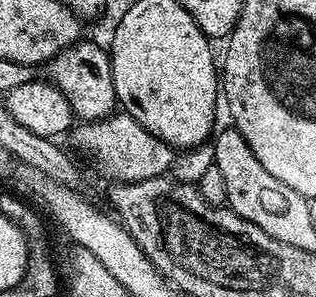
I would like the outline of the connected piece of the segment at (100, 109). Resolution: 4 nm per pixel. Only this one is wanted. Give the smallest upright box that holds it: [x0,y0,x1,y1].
[45,39,117,122]

